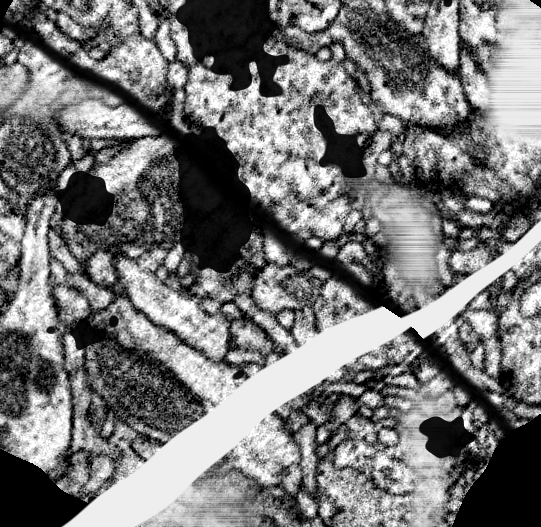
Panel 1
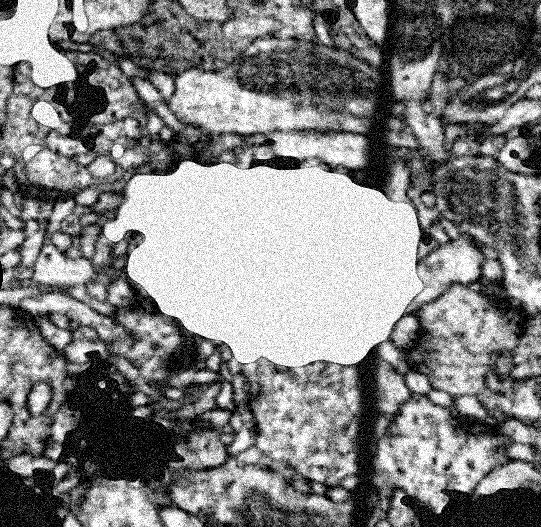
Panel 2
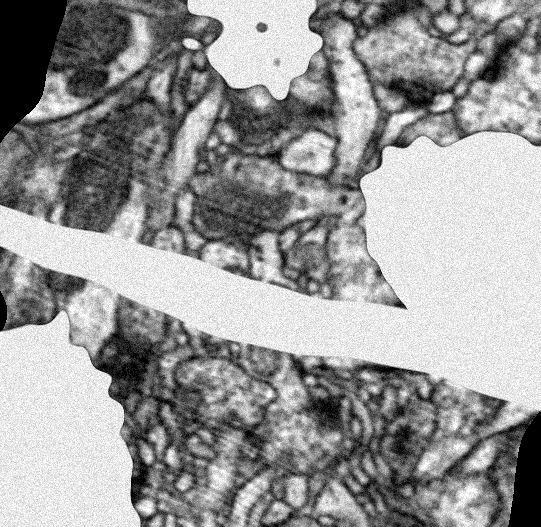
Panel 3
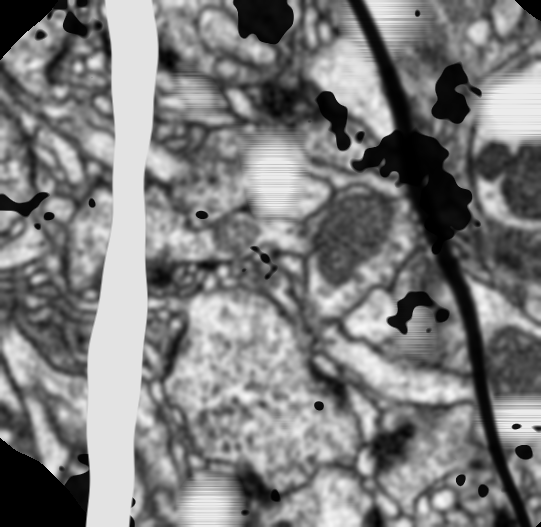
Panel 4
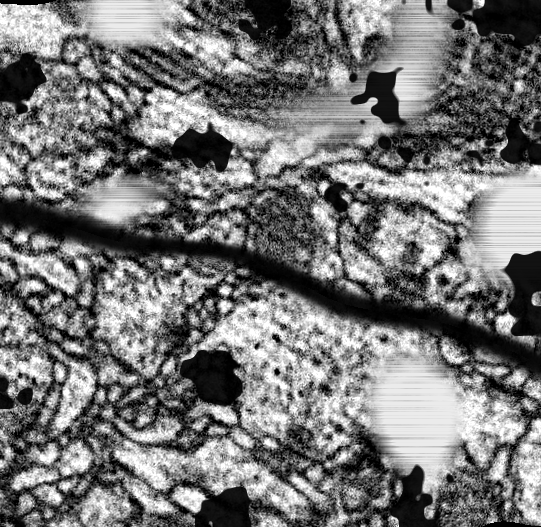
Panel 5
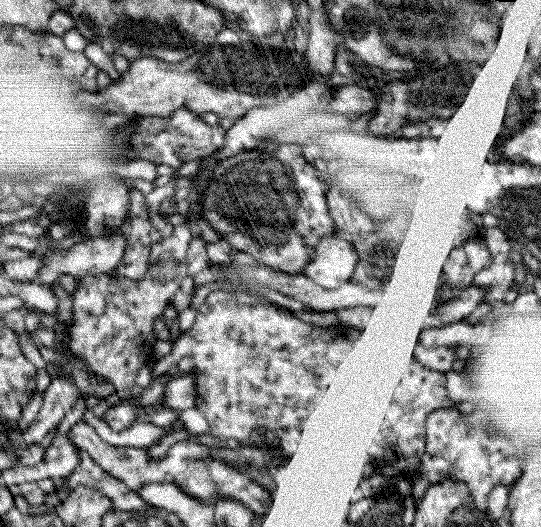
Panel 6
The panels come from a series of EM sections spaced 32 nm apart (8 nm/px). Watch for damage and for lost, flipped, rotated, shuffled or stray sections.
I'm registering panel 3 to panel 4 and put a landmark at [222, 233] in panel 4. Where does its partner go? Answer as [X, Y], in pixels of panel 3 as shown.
[267, 370]

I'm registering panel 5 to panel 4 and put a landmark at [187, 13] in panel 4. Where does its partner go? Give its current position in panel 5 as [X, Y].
[16, 185]

